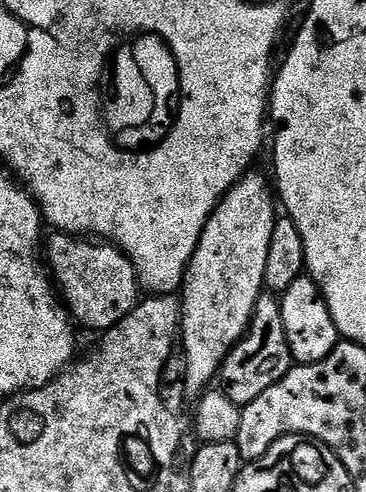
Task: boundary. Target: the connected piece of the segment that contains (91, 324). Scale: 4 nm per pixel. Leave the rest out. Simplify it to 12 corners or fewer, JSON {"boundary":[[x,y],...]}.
{"boundary":[[59,231],[51,276],[77,322],[107,331],[142,286],[121,249]]}

